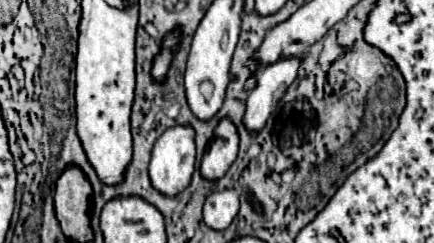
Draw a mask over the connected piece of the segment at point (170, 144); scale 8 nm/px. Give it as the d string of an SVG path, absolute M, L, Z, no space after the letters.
M180 125L166 129L152 149L152 159L148 167L152 187L166 197L180 195L190 185L194 163L194 131Z

